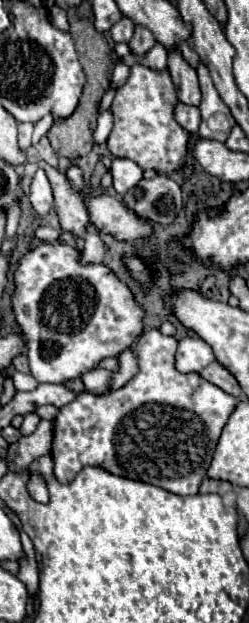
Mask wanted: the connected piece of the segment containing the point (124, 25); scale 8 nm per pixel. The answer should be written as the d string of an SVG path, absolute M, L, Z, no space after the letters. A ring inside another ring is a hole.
M123 16L117 24L113 24L113 28L109 30L109 34L111 34L113 42L129 42L131 36L133 36L133 30L135 30L133 20L129 20L129 18Z

